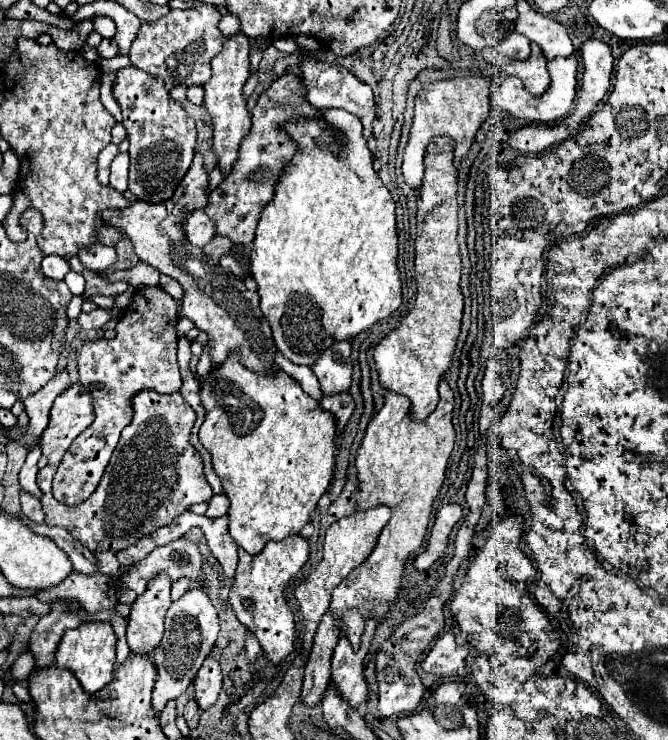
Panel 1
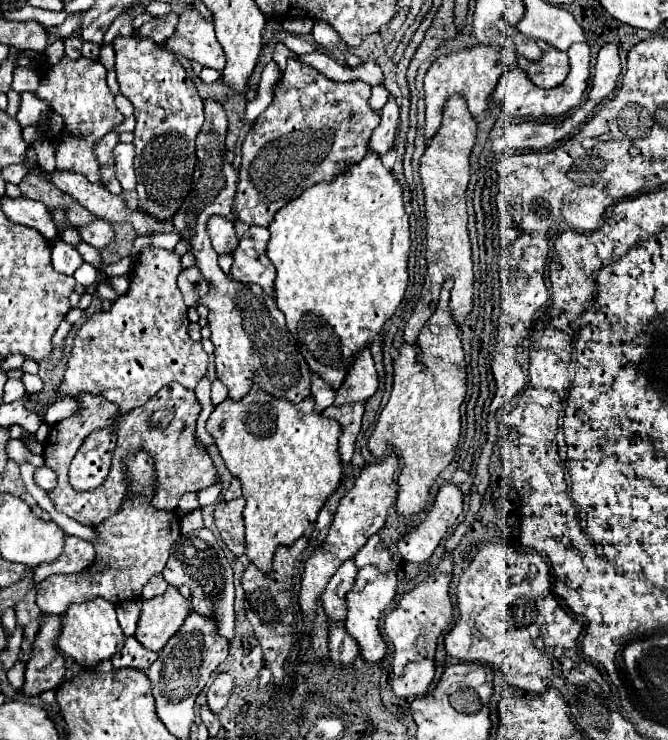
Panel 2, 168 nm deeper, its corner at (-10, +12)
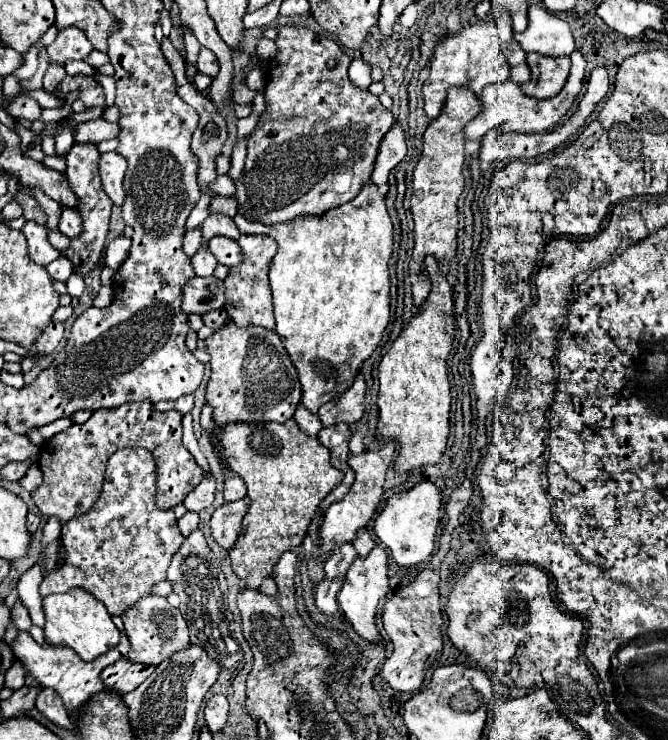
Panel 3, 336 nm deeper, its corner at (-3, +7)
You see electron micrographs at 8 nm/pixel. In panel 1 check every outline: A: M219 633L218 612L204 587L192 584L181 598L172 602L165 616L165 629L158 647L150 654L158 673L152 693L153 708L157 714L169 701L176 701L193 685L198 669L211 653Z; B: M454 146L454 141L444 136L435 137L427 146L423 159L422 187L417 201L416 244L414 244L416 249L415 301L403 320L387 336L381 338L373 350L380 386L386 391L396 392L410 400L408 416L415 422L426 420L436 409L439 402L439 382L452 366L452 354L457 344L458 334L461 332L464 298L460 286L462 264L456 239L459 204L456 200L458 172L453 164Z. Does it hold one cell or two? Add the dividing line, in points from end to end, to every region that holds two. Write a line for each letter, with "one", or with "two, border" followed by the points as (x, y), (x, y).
A: one
B: one

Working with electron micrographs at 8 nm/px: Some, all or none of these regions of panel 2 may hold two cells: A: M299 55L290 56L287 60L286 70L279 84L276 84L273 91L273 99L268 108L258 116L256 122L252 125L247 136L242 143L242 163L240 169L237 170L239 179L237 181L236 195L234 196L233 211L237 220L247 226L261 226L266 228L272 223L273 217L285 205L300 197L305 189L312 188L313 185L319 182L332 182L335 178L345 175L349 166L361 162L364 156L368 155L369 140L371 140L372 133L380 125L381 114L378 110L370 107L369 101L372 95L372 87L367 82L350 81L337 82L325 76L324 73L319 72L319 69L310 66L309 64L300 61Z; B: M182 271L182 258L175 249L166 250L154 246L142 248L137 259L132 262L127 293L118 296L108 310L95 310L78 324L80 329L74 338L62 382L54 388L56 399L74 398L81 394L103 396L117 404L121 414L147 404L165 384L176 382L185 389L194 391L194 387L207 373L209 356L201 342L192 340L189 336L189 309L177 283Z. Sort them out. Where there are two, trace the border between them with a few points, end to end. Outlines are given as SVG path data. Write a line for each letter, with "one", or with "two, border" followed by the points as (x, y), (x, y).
A: one
B: one

